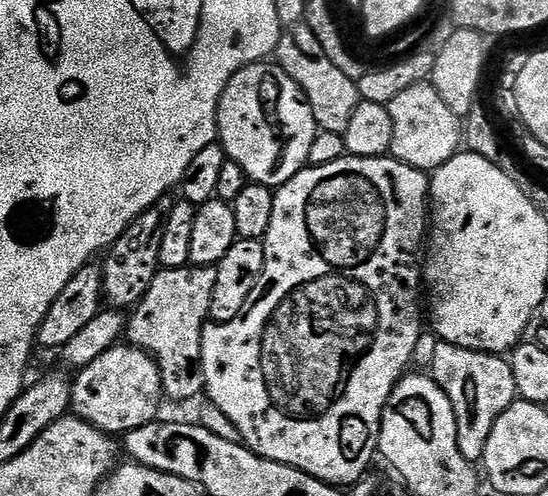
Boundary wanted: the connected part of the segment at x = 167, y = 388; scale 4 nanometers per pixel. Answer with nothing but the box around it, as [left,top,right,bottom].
[127,266,216,405]

